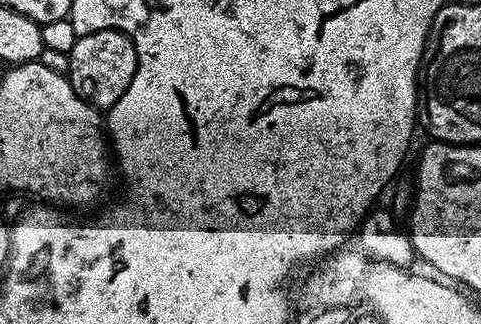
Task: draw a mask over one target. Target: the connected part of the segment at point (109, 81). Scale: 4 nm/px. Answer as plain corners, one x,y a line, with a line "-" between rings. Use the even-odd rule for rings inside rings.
97,30
80,35
69,53
67,78
81,100
99,111
107,111
126,92
138,68
138,53
134,43
119,30

